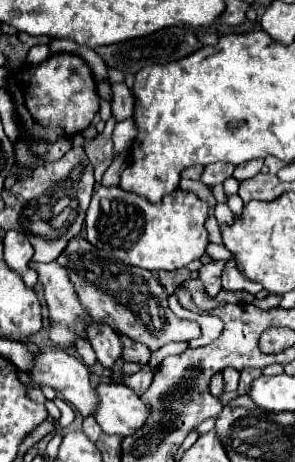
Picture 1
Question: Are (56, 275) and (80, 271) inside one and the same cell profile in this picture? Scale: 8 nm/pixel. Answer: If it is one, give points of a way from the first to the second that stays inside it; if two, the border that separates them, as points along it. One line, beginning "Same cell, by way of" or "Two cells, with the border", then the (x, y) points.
Two cells, with the border (56, 261), (59, 265), (66, 268), (68, 274), (70, 274), (70, 280), (75, 288), (76, 296), (79, 296), (80, 299)

